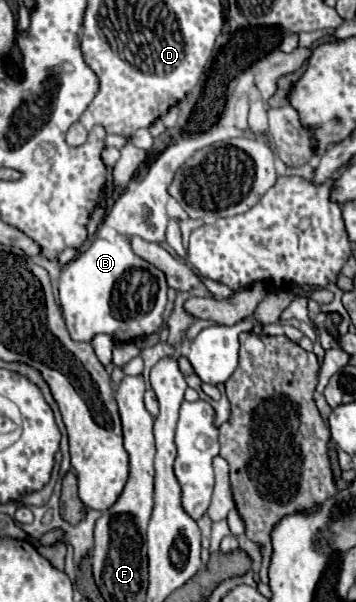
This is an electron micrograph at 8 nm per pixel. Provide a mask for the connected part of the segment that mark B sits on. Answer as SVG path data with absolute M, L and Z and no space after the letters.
M116 235L116 241L96 239L82 255L64 265L60 275L60 303L74 341L92 341L94 335L106 333L118 343L128 343L158 331L168 301L166 293L166 275L138 257L126 235Z

